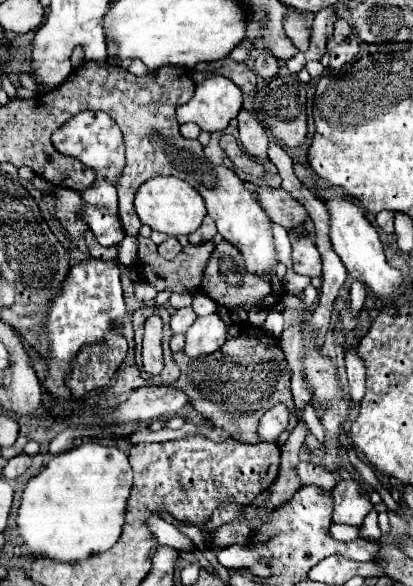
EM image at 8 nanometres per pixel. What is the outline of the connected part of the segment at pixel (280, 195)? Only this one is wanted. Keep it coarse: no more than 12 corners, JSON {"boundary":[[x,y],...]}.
{"boundary":[[258,188],[258,200],[274,224],[294,230],[308,218],[282,188]]}

